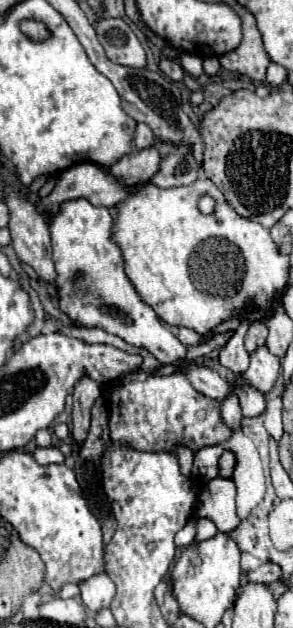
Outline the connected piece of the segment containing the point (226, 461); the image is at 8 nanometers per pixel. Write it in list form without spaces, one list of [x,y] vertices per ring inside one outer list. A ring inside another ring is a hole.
[[[224,450],[224,454],[220,456],[220,478],[226,478],[230,480],[232,478],[232,472],[234,472],[234,466],[236,466],[236,456],[232,450]]]

